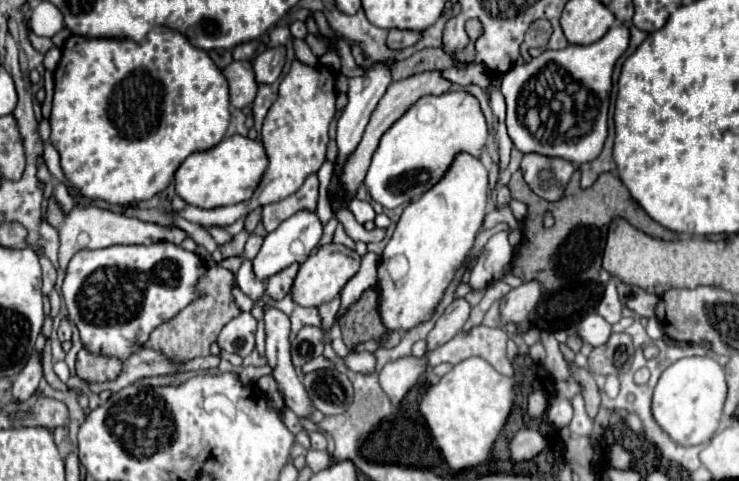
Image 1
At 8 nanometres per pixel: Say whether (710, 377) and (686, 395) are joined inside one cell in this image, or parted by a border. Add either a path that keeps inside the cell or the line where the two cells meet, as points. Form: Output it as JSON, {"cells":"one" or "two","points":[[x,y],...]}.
{"cells":"one","points":[[698,382]]}

